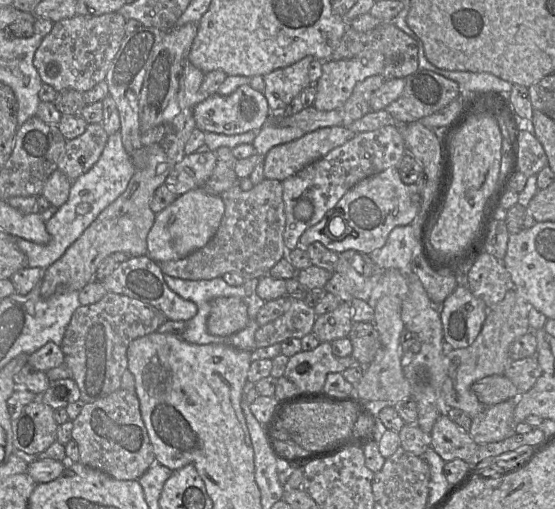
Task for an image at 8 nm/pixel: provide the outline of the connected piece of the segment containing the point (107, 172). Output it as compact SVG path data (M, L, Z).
M117 132L109 136L98 161L91 169L72 182L68 200L45 222L50 241L41 245L16 238L18 247L27 257L28 267L45 270L56 262L98 215L125 191L135 170L132 159L123 146L121 133Z

